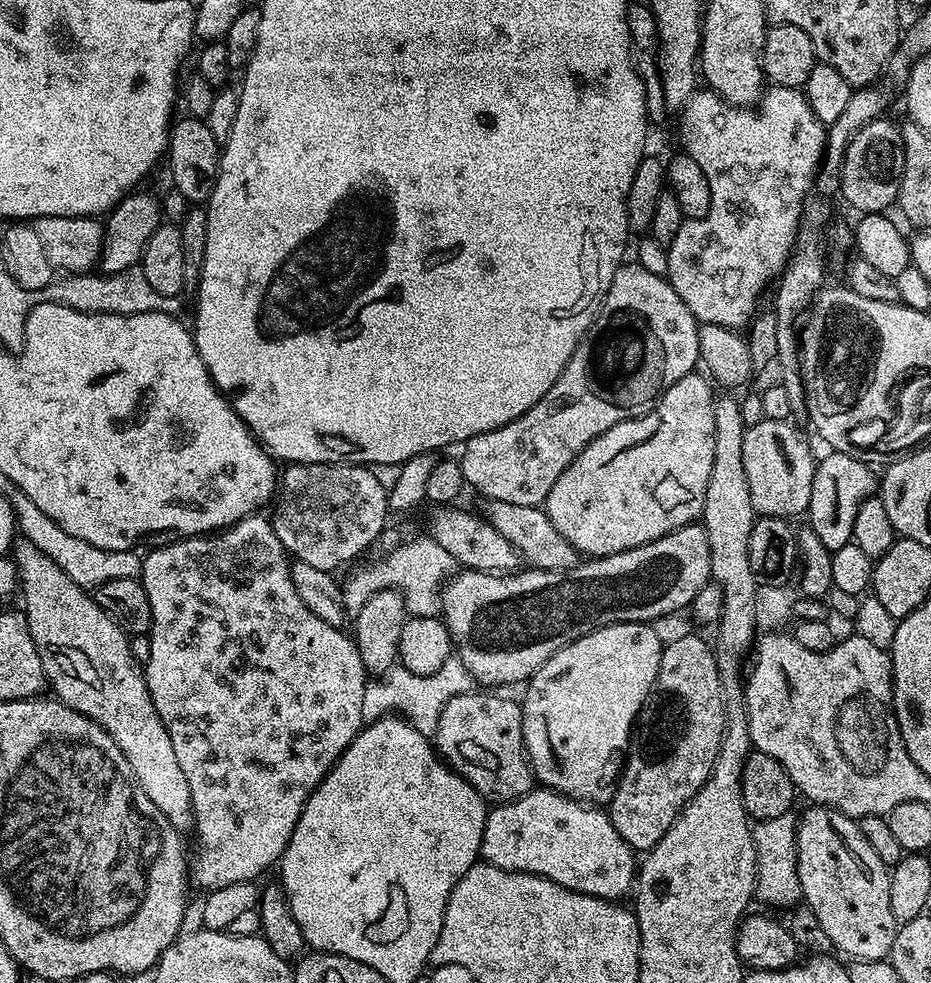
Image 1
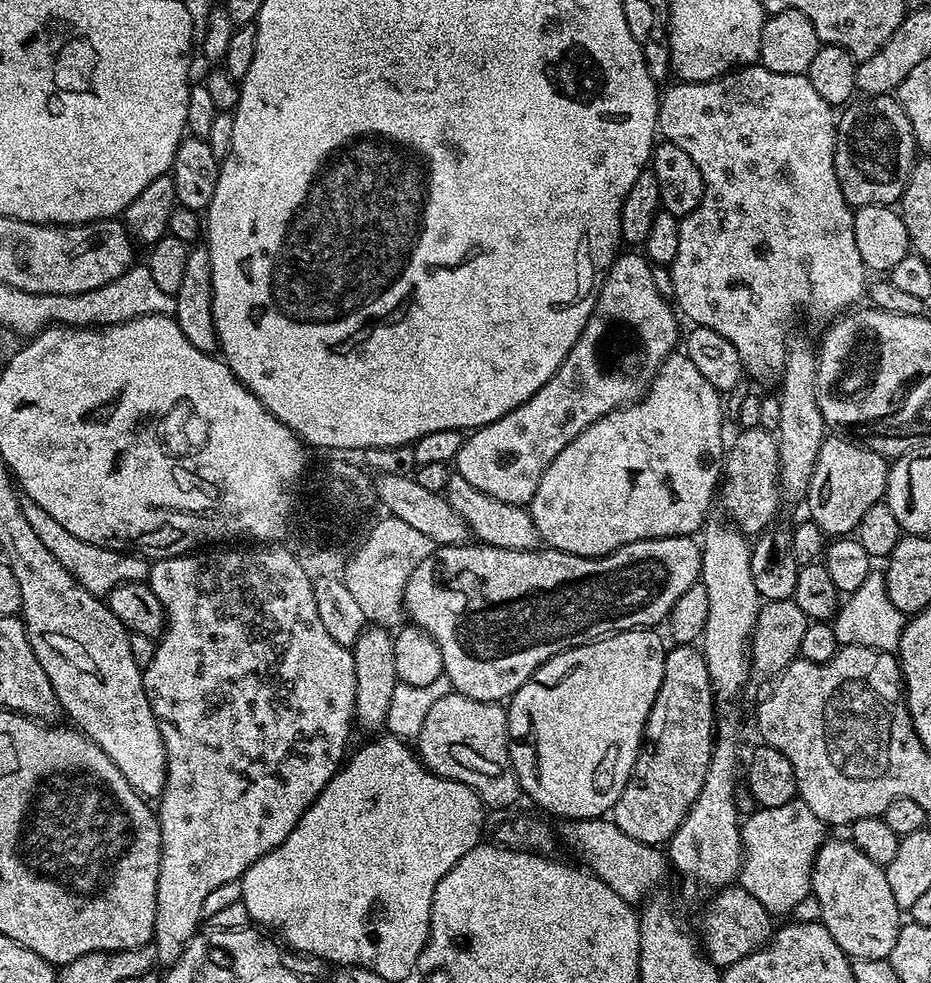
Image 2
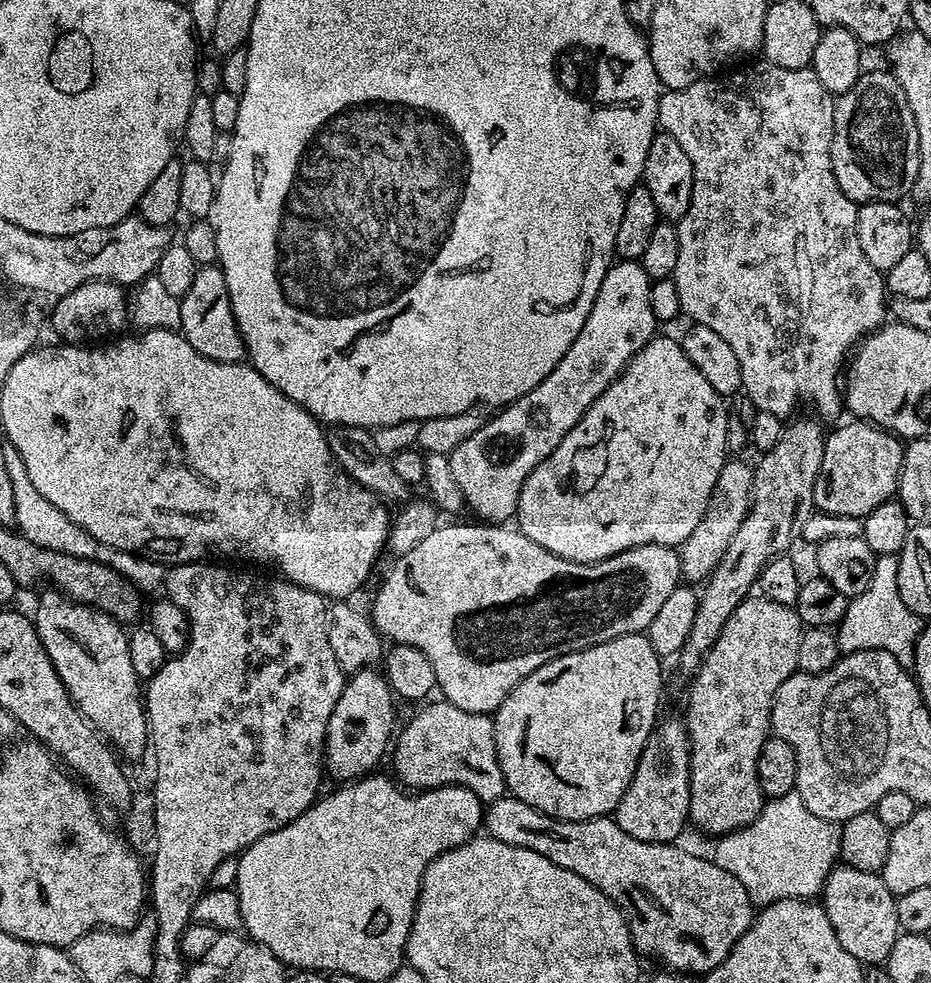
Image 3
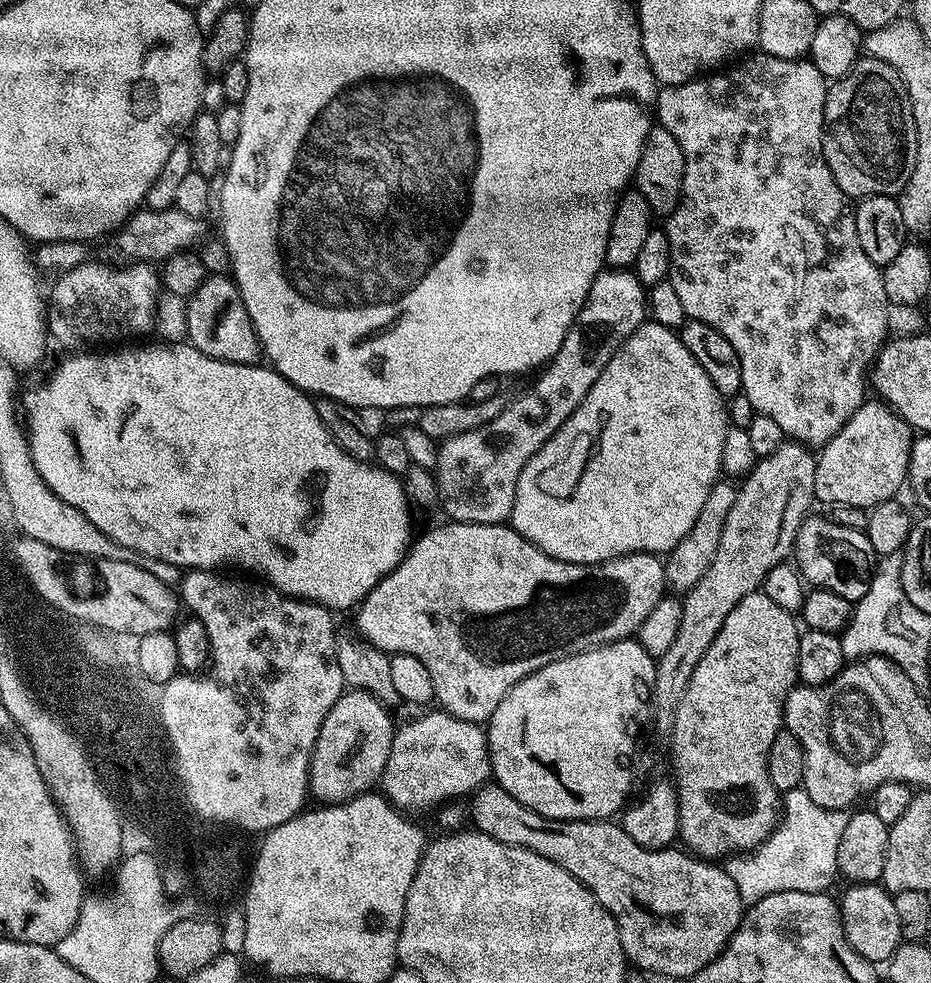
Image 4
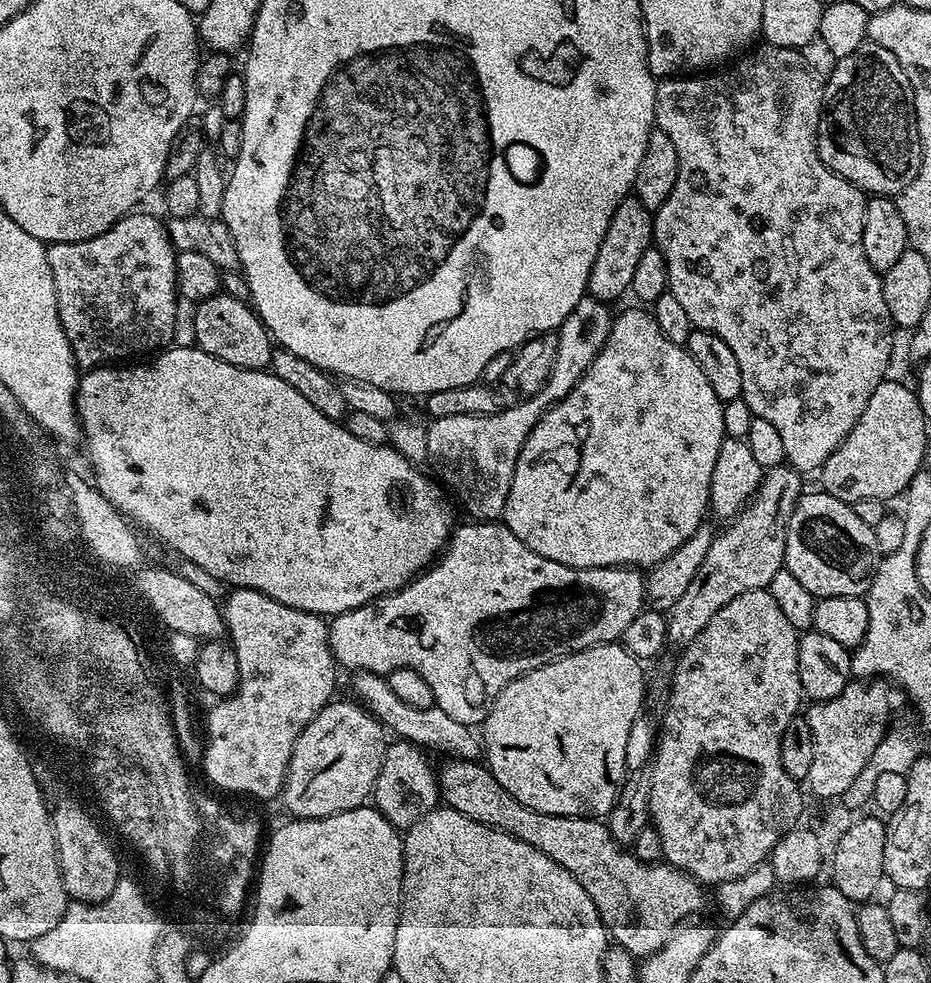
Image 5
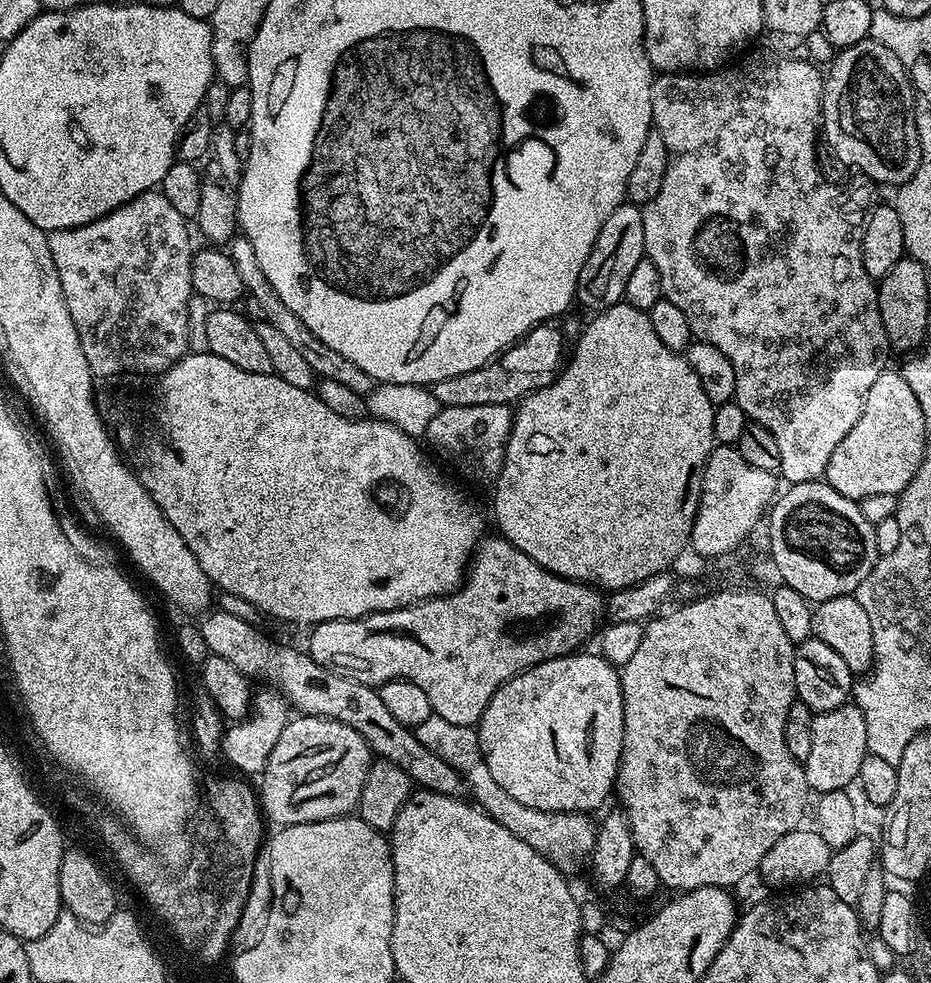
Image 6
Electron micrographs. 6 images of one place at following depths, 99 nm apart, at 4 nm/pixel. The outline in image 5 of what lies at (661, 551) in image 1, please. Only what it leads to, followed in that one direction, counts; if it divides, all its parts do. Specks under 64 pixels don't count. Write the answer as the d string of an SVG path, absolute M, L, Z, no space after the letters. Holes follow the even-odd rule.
M467 522L455 529L448 537L446 547L439 553L438 559L427 570L420 573L414 580L408 581L397 592L389 592L387 596L380 596L368 604L358 606L354 610L339 612L331 617L328 624L328 645L332 657L341 669L352 668L353 673L373 672L382 677L399 668L418 670L422 678L426 678L430 690L434 690L435 707L446 710L454 722L462 722L469 726L483 725L488 717L488 709L496 700L496 695L502 691L514 678L526 674L551 660L569 656L575 652L586 650L595 644L611 644L623 637L626 626L634 622L634 618L645 607L644 582L645 577L631 566L617 566L615 568L571 568L562 566L562 562L554 562L550 558L542 558L542 554L534 554L526 542L522 542L502 522Z

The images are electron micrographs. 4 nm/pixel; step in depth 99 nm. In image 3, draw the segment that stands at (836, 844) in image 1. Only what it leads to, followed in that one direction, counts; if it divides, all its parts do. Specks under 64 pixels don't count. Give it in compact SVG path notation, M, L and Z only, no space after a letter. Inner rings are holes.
M837 866L833 868L828 881L824 883L822 903L830 918L830 926L834 926L834 934L838 934L838 942L842 942L845 950L854 954L854 958L858 958L865 966L880 966L887 961L890 950L894 950L894 942L897 936L901 935L902 929L896 913L896 897L886 886L883 875Z

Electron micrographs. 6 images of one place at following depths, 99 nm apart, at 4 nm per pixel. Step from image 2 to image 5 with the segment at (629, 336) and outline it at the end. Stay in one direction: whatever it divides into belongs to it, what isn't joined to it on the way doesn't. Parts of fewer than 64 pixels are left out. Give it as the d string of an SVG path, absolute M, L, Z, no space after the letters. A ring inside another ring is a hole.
M585 294L574 310L570 310L558 329L554 366L536 395L519 400L501 412L491 412L488 416L454 414L454 418L435 418L432 424L427 425L427 463L432 464L436 471L435 479L453 497L456 495L460 499L461 506L472 515L469 517L473 521L496 522L503 517L506 498L510 494L512 471L530 430L534 430L543 412L574 390L577 382L584 377L585 370L592 365L593 358L602 350L608 331L612 329L613 317L608 316L608 308L605 301Z

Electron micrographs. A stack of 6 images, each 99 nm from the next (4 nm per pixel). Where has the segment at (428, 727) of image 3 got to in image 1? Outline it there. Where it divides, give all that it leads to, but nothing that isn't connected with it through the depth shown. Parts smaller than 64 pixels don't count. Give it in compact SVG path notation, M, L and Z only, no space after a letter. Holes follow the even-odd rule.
M476 690L451 700L444 707L440 716L440 724L436 727L434 747L441 760L457 772L485 801L496 804L506 804L509 800L516 800L532 791L534 777L532 766L528 763L528 756L524 752L524 739L522 738L521 705L504 696L491 696L491 691Z

